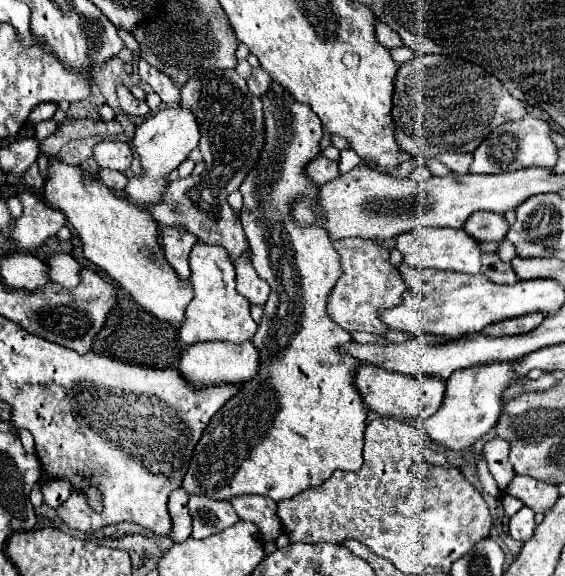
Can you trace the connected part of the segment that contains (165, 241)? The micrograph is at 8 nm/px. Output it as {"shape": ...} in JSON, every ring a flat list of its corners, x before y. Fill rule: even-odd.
{"shape":[[166,225,160,227,160,233,162,233,162,247,164,247,166,259,172,263,172,267,176,269,180,279,188,279,190,277,188,255,198,239,192,233,186,233,186,231,180,231,174,227,166,227]]}

